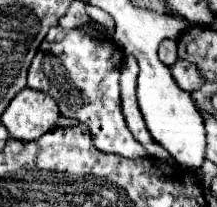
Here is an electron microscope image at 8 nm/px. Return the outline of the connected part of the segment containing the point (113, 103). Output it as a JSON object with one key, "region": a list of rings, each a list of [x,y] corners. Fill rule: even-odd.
{"region":[[[52,27],[44,37],[32,65],[28,69],[28,87],[48,93],[56,99],[60,113],[68,119],[76,119],[92,131],[94,145],[104,153],[122,155],[128,159],[146,157],[146,151],[132,133],[128,133],[126,119],[120,103],[120,61],[114,59],[118,47],[98,37],[92,37],[84,29]]]}

